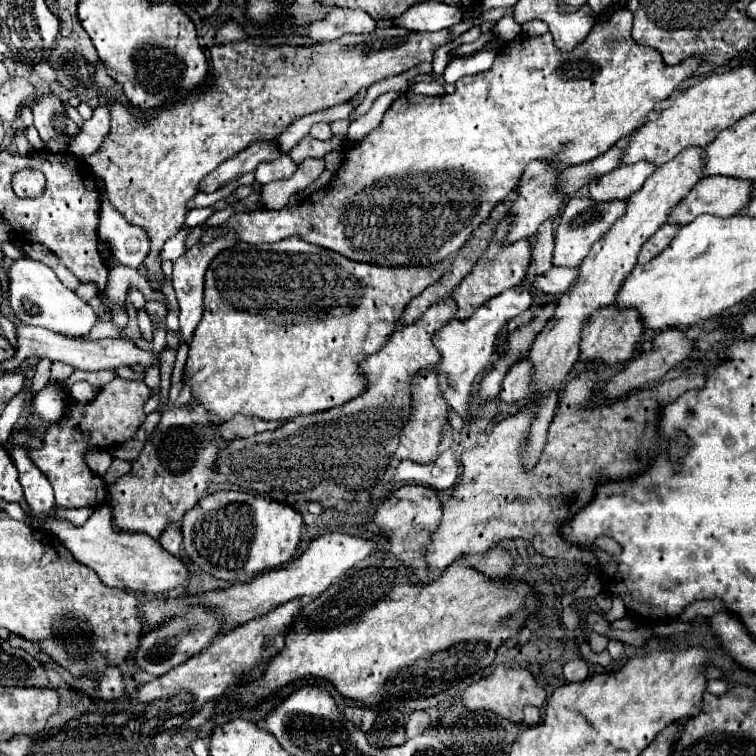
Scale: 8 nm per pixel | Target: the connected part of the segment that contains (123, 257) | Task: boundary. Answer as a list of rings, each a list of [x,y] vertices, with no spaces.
[[[98,180],[98,186],[102,192],[98,234],[110,244],[112,254],[118,262],[126,262],[126,266],[138,268],[146,258],[146,252],[150,252],[150,238],[146,236],[146,232],[142,232],[142,228],[128,224],[126,218],[110,204],[110,200],[106,200],[102,180]]]

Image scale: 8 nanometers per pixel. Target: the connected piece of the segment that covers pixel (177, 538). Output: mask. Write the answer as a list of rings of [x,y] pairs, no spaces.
[[[176,522],[170,524],[170,526],[164,530],[164,534],[162,534],[162,538],[160,538],[160,544],[162,544],[162,548],[164,548],[166,552],[170,552],[170,554],[174,554],[174,556],[180,556],[182,534],[180,534]]]

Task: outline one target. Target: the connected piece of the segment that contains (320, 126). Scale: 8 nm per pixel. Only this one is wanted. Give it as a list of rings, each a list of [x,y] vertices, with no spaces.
[[[318,122],[318,124],[314,124],[312,130],[310,130],[310,136],[312,136],[312,138],[320,138],[320,140],[328,140],[328,138],[332,138],[330,124],[328,124],[328,122]]]

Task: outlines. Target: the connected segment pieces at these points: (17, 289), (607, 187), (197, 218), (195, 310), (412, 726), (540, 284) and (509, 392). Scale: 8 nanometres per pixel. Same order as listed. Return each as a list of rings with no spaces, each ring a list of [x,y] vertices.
[[[20,258],[10,264],[10,268],[8,268],[8,302],[12,306],[14,316],[22,324],[34,324],[34,326],[42,326],[42,328],[48,328],[54,332],[68,332],[74,338],[82,338],[96,324],[96,314],[88,306],[88,302],[84,302],[72,290],[68,290],[56,278],[52,268],[48,268],[42,262],[32,260],[32,258]]]
[[[638,162],[630,166],[620,166],[606,176],[600,176],[588,184],[588,198],[594,202],[626,200],[632,192],[642,188],[644,180],[656,170],[654,164]]]
[[[206,206],[206,208],[194,208],[186,214],[186,226],[184,228],[194,228],[198,224],[204,224],[210,216],[214,214],[214,206]]]
[[[224,232],[220,234],[212,244],[196,244],[190,250],[186,250],[186,254],[182,254],[176,262],[174,262],[174,274],[172,274],[172,282],[174,282],[174,290],[178,296],[178,304],[180,304],[180,328],[178,332],[168,330],[166,334],[166,348],[170,350],[178,350],[180,344],[188,344],[192,340],[192,332],[198,326],[200,318],[202,318],[202,300],[204,300],[204,274],[206,268],[210,264],[210,260],[214,260],[214,256],[218,256],[222,250],[230,248],[236,242],[234,232]]]
[[[412,712],[408,716],[408,722],[406,722],[406,736],[412,738],[412,736],[418,736],[422,732],[426,732],[426,728],[430,726],[430,716],[428,712]]]
[[[554,266],[550,268],[550,272],[546,272],[546,276],[538,276],[538,280],[534,280],[534,288],[542,288],[546,296],[562,296],[564,292],[568,292],[576,276],[578,276],[578,268]]]
[[[520,360],[506,374],[506,378],[502,382],[500,400],[508,402],[508,404],[526,400],[532,394],[530,384],[532,384],[532,364],[530,364],[530,360]]]

